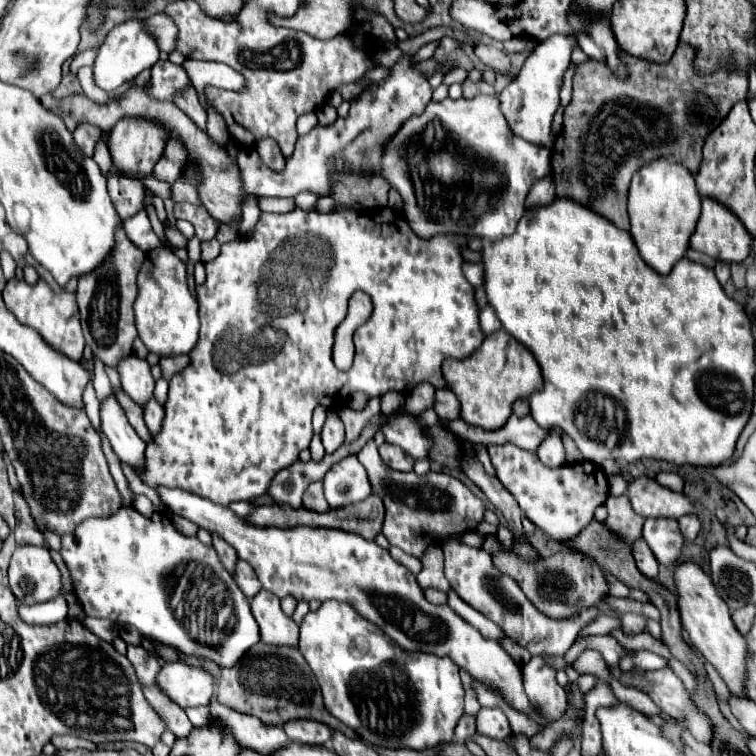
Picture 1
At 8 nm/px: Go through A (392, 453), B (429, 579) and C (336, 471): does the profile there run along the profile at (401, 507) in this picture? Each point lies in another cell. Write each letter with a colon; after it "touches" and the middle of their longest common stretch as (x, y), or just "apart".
A: touches (388, 465)
B: touches (428, 548)
C: touches (366, 473)

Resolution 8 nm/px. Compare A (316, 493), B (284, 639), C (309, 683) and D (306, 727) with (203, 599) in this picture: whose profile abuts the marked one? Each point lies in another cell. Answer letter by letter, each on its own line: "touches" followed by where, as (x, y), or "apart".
A: apart
B: touches (254, 620)
C: touches (241, 656)
D: apart

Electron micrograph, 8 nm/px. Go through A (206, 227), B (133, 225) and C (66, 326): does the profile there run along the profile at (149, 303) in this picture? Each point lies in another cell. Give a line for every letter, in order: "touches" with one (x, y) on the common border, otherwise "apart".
A: apart
B: touches (153, 248)
C: apart

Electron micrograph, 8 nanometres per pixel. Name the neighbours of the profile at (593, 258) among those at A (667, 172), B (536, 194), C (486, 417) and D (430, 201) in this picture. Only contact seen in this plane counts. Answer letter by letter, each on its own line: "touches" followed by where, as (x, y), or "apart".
A: touches (646, 261)
B: touches (541, 204)
C: touches (531, 355)
D: touches (508, 235)

